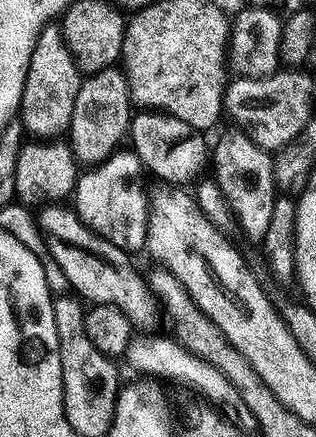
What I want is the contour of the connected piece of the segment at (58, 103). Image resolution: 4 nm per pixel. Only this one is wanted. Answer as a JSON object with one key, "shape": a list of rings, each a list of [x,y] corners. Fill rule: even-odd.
{"shape":[[[55,23],[48,24],[40,32],[34,54],[30,54],[28,80],[24,84],[24,93],[20,99],[18,120],[25,133],[33,132],[33,137],[40,138],[44,131],[58,138],[58,130],[68,130],[71,126],[71,114],[74,112],[74,102],[78,92],[72,88],[56,88],[56,84],[48,84],[48,80],[72,80],[72,70],[77,66],[68,52],[64,33]],[[44,80],[44,84],[40,84]]]}

